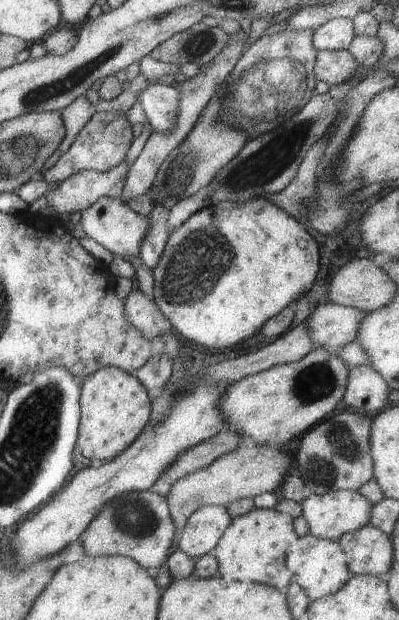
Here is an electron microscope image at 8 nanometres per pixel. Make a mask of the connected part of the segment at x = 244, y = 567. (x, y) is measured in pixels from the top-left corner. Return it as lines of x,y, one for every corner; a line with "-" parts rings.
255,507
250,513
234,518
211,552
218,559
221,579
267,584
286,592
291,585
286,549
298,539
293,522
294,518
275,508

